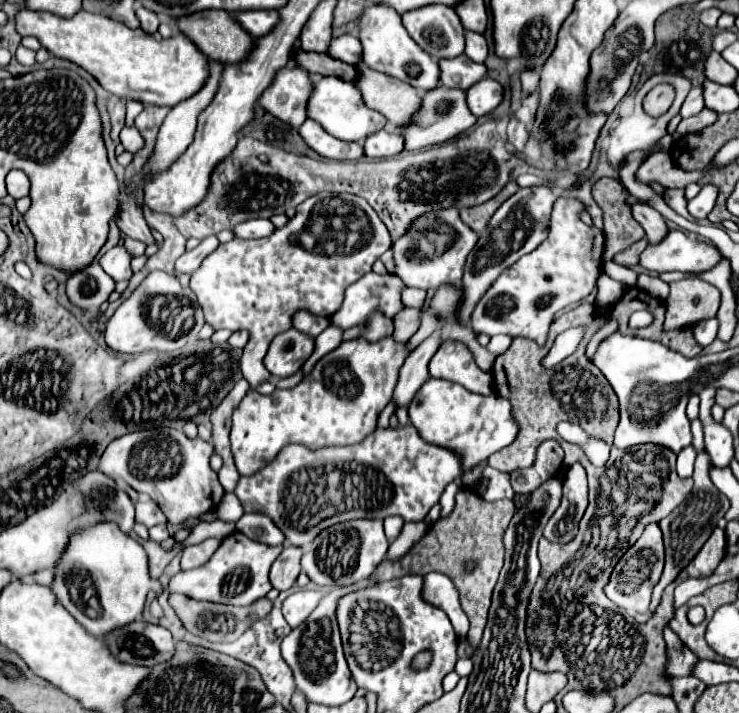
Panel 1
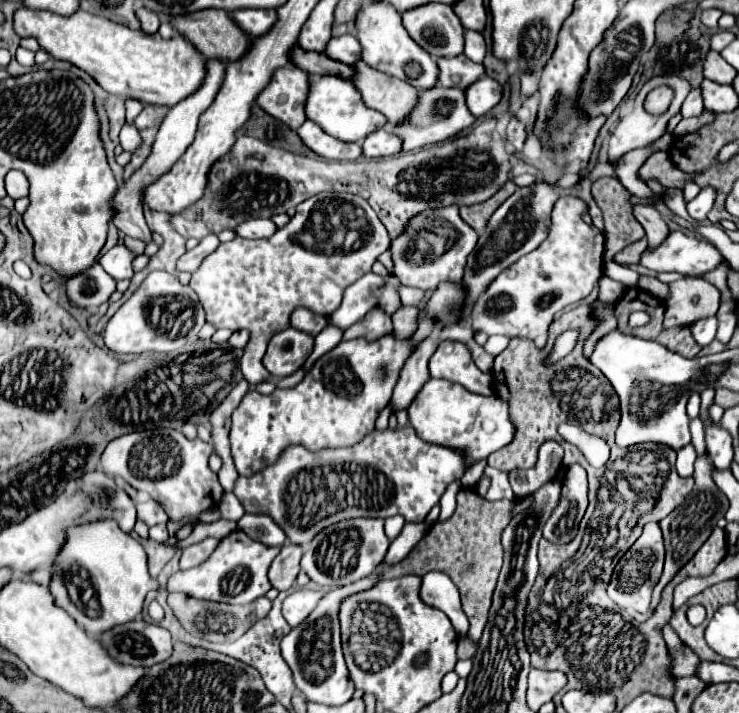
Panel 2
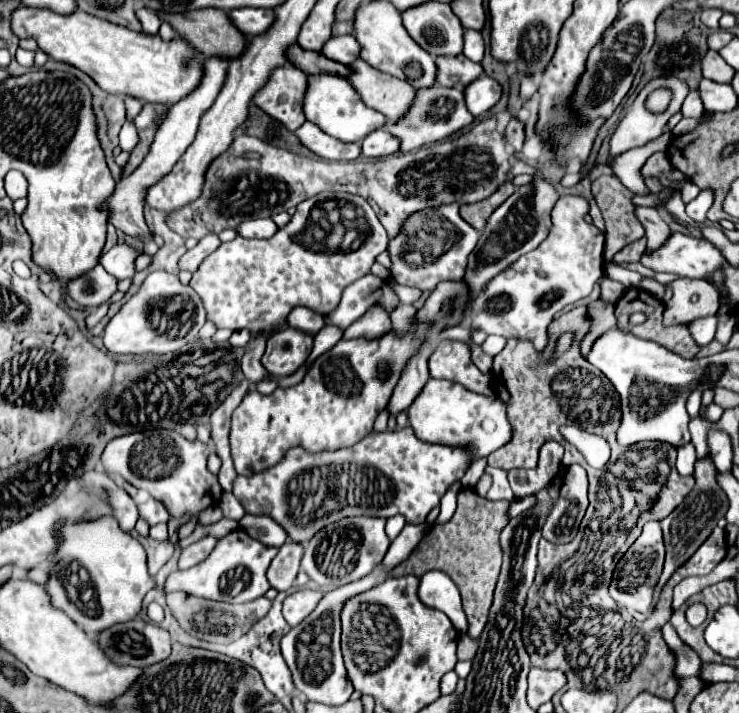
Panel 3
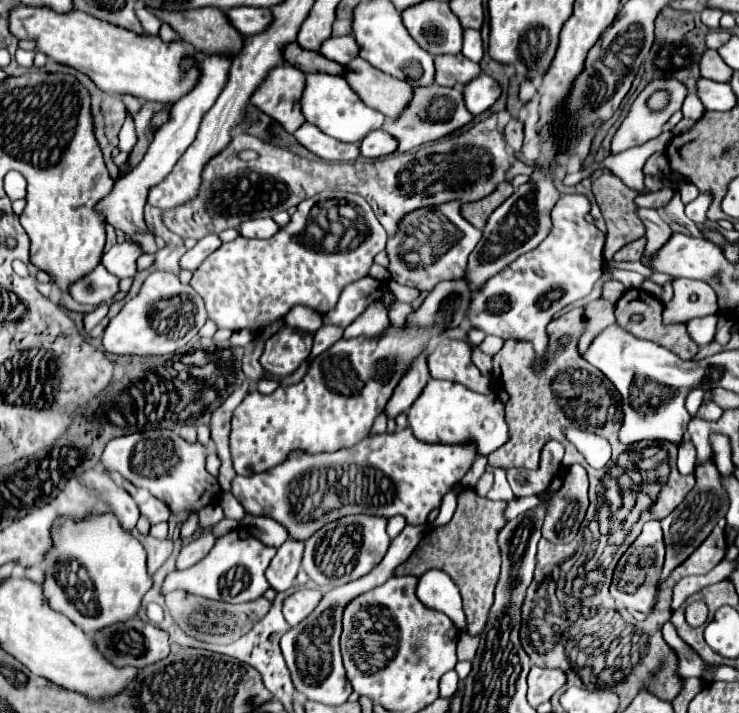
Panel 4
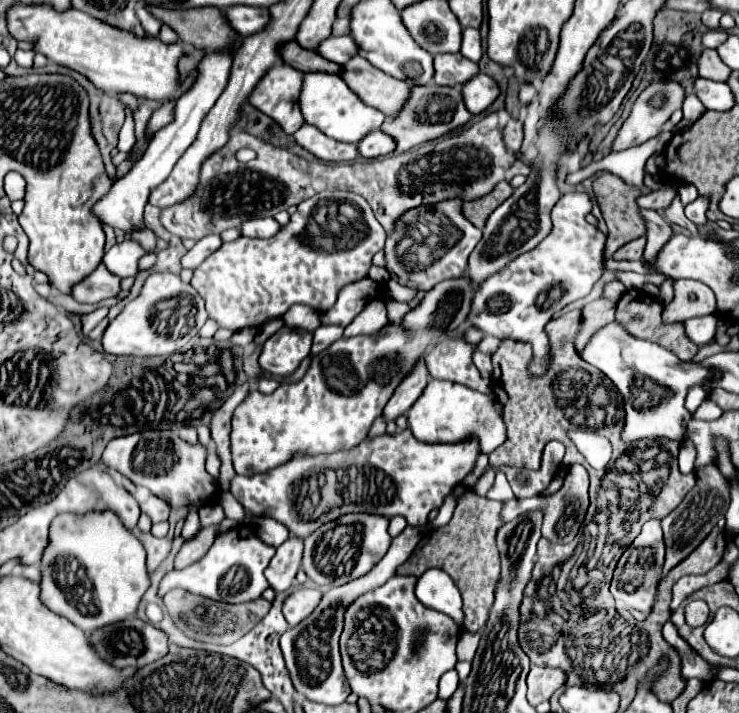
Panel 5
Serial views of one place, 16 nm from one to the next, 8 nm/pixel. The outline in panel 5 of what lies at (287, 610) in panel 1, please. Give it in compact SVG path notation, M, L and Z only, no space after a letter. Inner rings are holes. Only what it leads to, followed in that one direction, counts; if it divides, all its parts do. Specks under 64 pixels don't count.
M300 588L292 592L284 600L284 618L290 626L300 624L320 602L322 592L320 590L310 590L310 588Z

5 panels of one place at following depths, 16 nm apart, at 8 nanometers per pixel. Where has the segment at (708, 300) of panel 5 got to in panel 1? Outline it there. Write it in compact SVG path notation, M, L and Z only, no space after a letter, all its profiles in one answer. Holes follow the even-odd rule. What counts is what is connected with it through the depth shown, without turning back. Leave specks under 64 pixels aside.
M678 280L670 284L670 296L666 300L666 314L664 328L666 330L686 327L708 318L716 318L720 306L720 292L708 282L702 280Z

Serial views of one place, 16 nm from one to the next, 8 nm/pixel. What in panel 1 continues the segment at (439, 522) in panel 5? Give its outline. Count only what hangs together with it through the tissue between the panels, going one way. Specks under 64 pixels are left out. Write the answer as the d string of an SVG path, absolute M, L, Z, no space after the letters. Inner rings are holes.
M462 476L458 478L458 480L454 480L446 490L444 490L444 494L442 494L442 498L440 498L440 506L442 506L442 516L446 516L450 510L452 510L452 504L454 504L454 496L456 496L456 492L462 488Z

